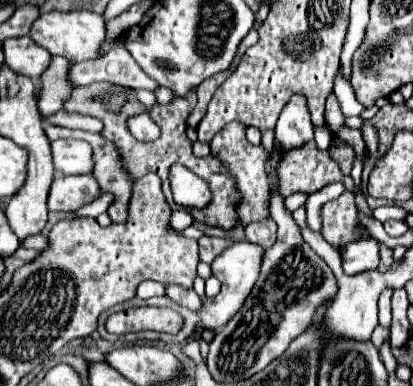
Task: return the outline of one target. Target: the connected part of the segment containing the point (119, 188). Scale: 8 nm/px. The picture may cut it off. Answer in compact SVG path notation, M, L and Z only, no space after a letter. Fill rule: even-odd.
M45 126L45 136L53 142L55 138L79 138L93 146L95 152L95 178L103 192L115 194L115 204L109 208L109 216L113 222L127 220L127 206L131 198L131 178L121 176L121 166L117 166L117 148L113 142L99 134L83 132L83 130L69 130L61 126Z

